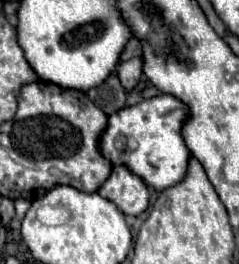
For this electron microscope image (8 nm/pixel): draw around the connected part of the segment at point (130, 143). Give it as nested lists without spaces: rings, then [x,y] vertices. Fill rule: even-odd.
[[[156,95],[136,105],[126,105],[108,117],[108,125],[100,135],[100,151],[114,167],[128,165],[128,169],[132,169],[132,173],[136,173],[152,189],[162,191],[172,187],[184,179],[190,157],[180,135],[186,115],[186,105],[172,95]]]

